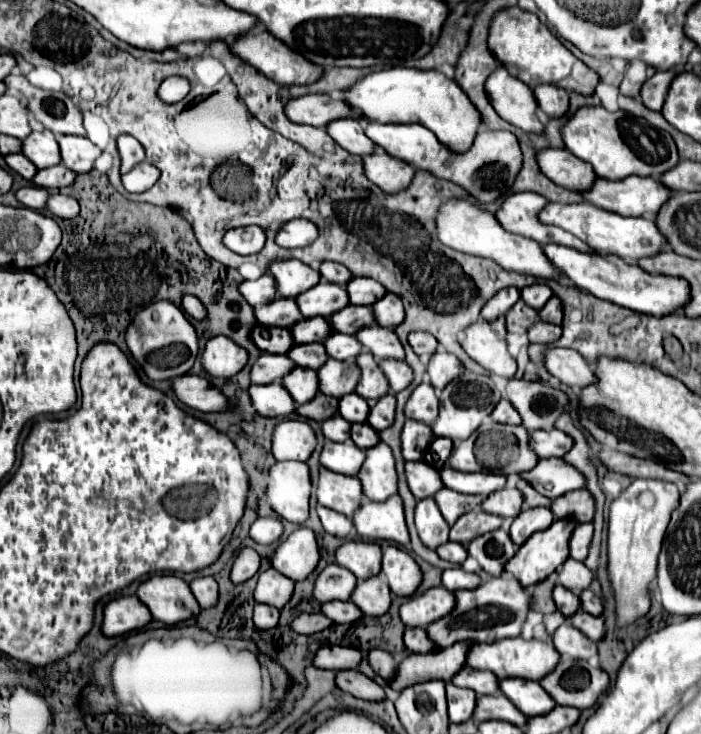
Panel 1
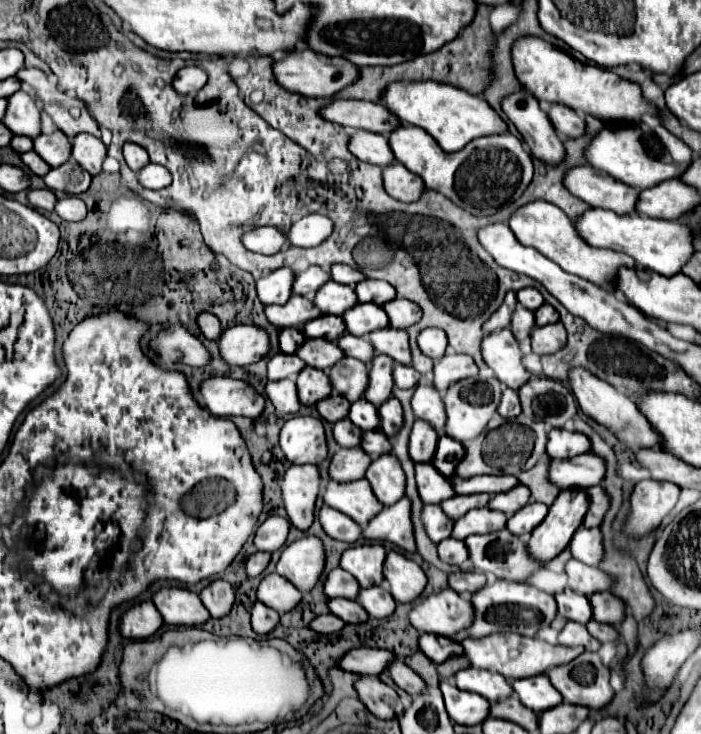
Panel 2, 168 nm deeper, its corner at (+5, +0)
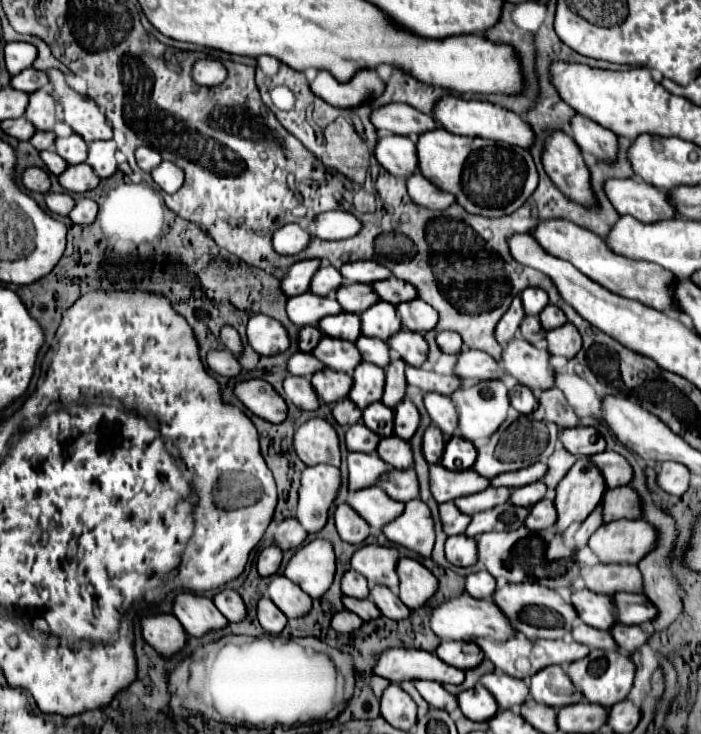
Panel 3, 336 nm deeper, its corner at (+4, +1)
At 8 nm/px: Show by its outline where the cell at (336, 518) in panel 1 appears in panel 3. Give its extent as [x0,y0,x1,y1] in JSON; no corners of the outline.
[334,504,370,544]

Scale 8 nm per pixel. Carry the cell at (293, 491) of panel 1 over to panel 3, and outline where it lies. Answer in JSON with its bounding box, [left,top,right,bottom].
[298,464,340,532]

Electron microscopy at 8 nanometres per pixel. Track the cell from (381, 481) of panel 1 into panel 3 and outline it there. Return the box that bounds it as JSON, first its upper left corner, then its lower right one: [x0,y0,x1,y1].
[382,470,418,502]

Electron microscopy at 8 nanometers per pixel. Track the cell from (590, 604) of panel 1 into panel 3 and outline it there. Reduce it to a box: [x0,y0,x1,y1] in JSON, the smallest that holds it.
[612,592,658,624]

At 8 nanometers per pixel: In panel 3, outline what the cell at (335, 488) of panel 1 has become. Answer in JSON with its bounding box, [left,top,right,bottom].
[348,486,404,530]

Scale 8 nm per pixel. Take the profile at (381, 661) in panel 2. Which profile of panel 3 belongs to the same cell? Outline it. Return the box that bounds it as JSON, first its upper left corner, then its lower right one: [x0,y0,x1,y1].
[374,648,464,684]

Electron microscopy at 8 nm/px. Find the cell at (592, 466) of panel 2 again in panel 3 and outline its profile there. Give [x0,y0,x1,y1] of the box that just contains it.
[590,450,634,488]

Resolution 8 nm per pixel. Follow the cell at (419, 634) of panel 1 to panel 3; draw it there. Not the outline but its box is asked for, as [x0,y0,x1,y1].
[436,642,484,670]

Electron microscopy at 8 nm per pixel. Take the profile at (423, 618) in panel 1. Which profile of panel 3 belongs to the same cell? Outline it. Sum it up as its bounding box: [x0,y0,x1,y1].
[430,592,518,642]

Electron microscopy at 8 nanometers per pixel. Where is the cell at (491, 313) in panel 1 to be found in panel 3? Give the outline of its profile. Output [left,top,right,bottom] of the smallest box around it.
[496,296,526,346]

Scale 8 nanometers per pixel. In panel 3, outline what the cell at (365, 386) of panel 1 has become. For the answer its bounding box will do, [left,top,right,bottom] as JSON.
[382,358,406,408]

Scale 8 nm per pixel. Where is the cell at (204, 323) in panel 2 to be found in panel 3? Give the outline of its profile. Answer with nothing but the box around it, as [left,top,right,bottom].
[220,326,244,354]

